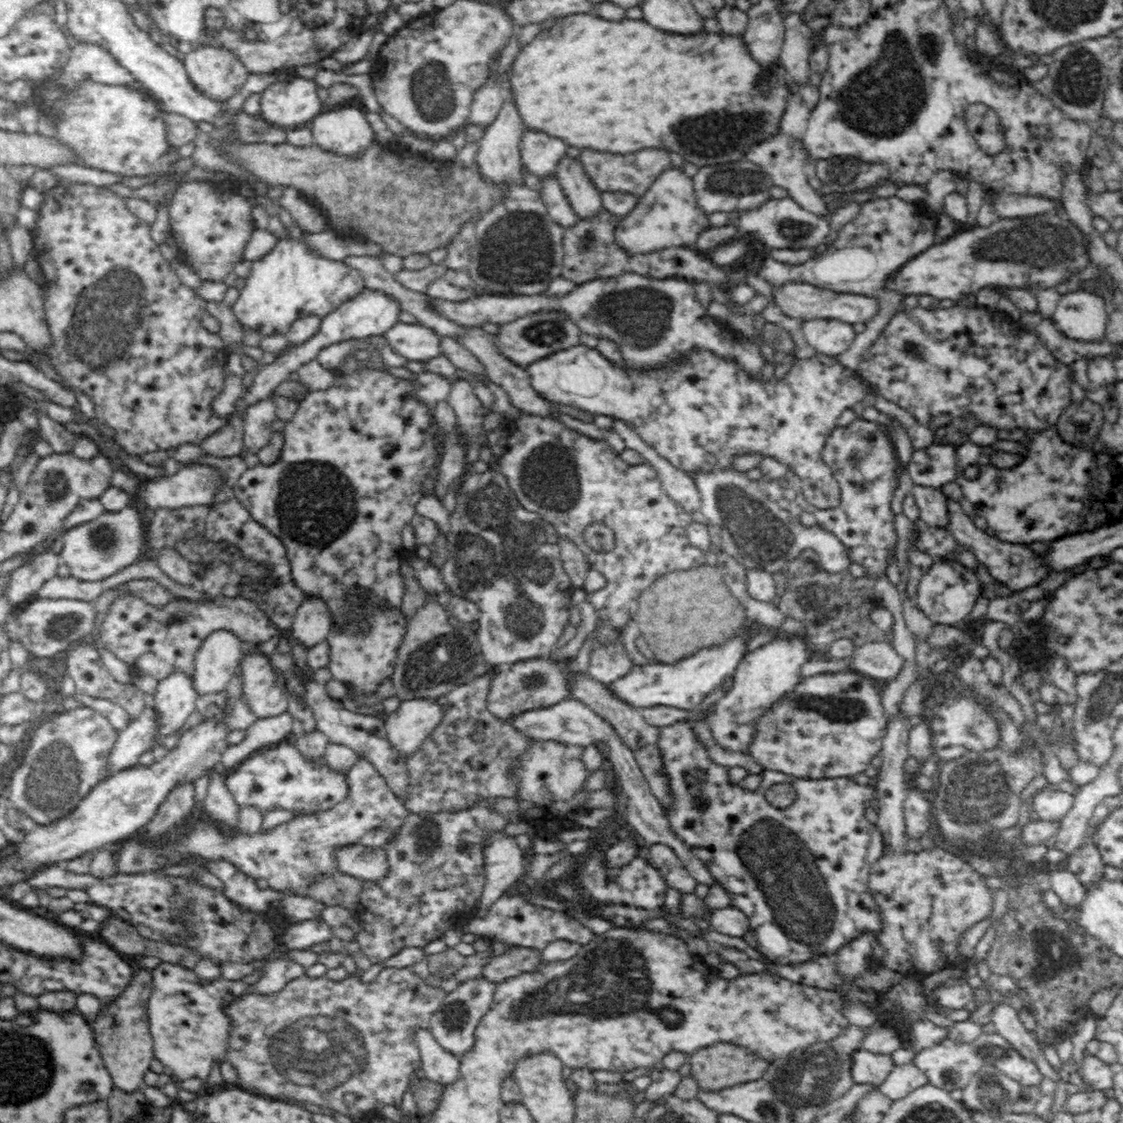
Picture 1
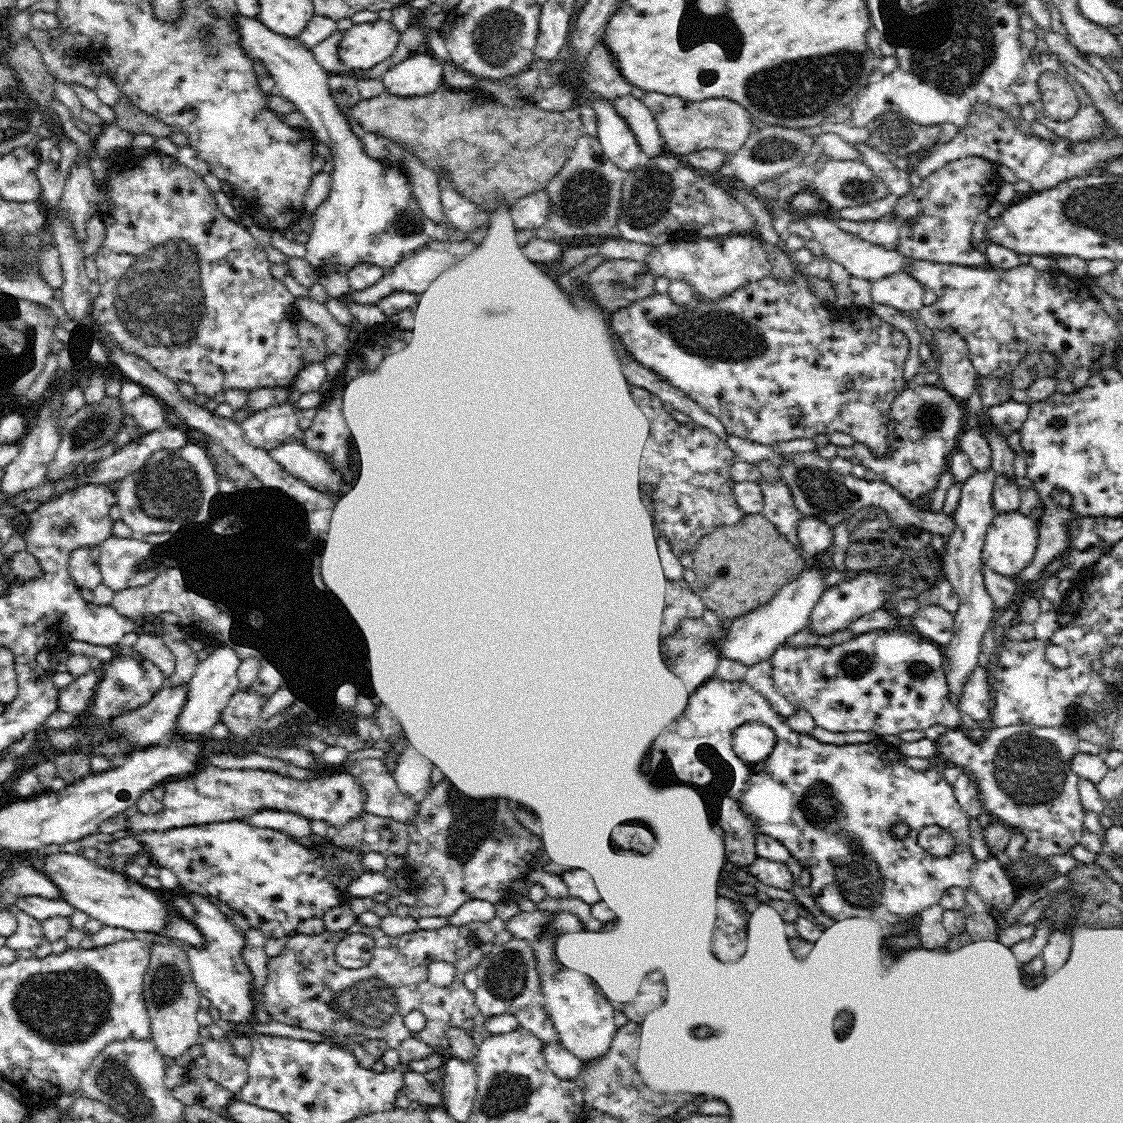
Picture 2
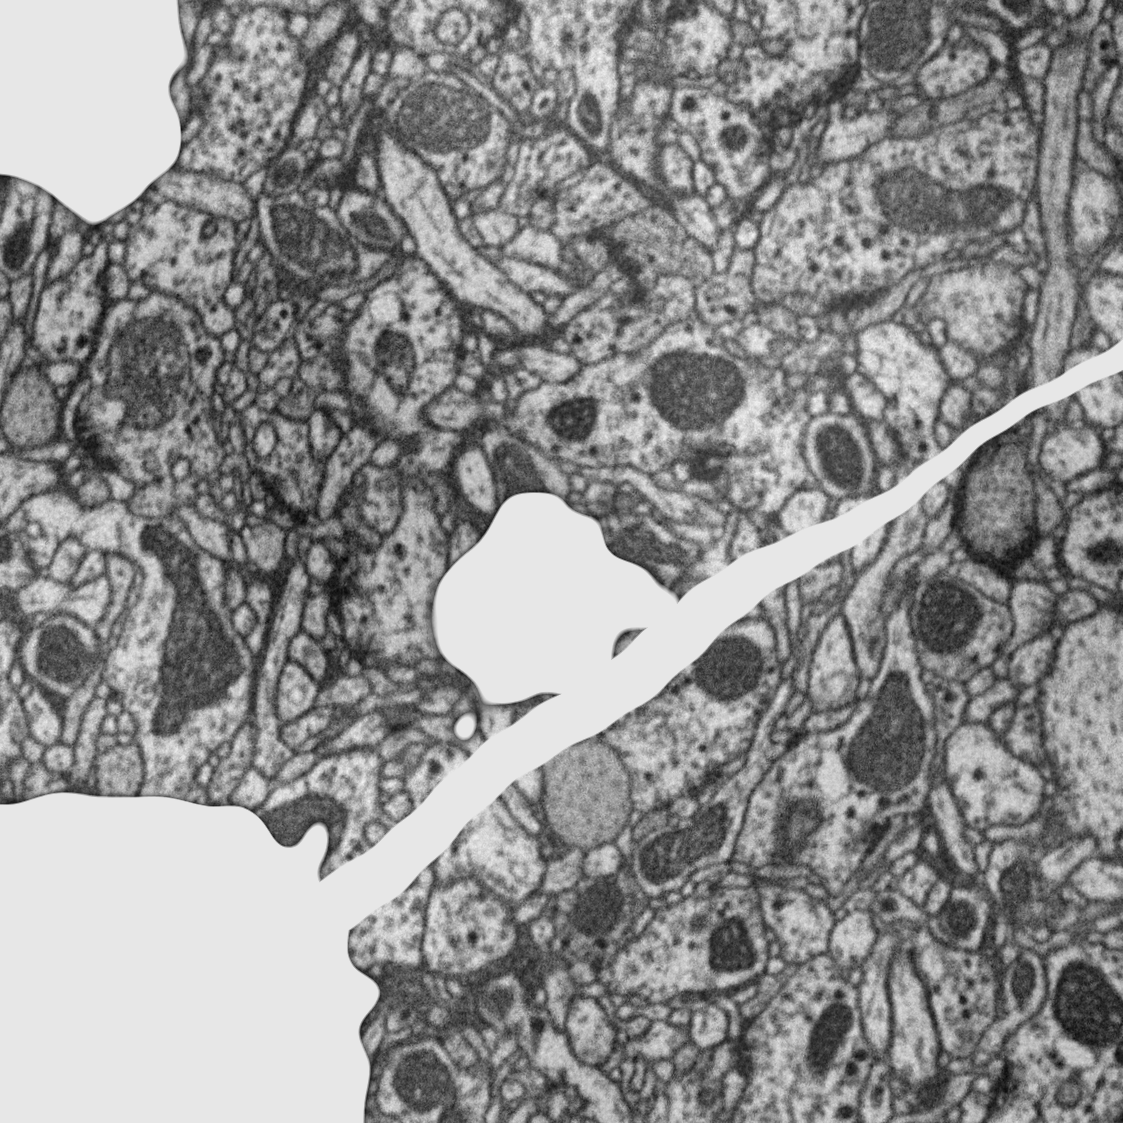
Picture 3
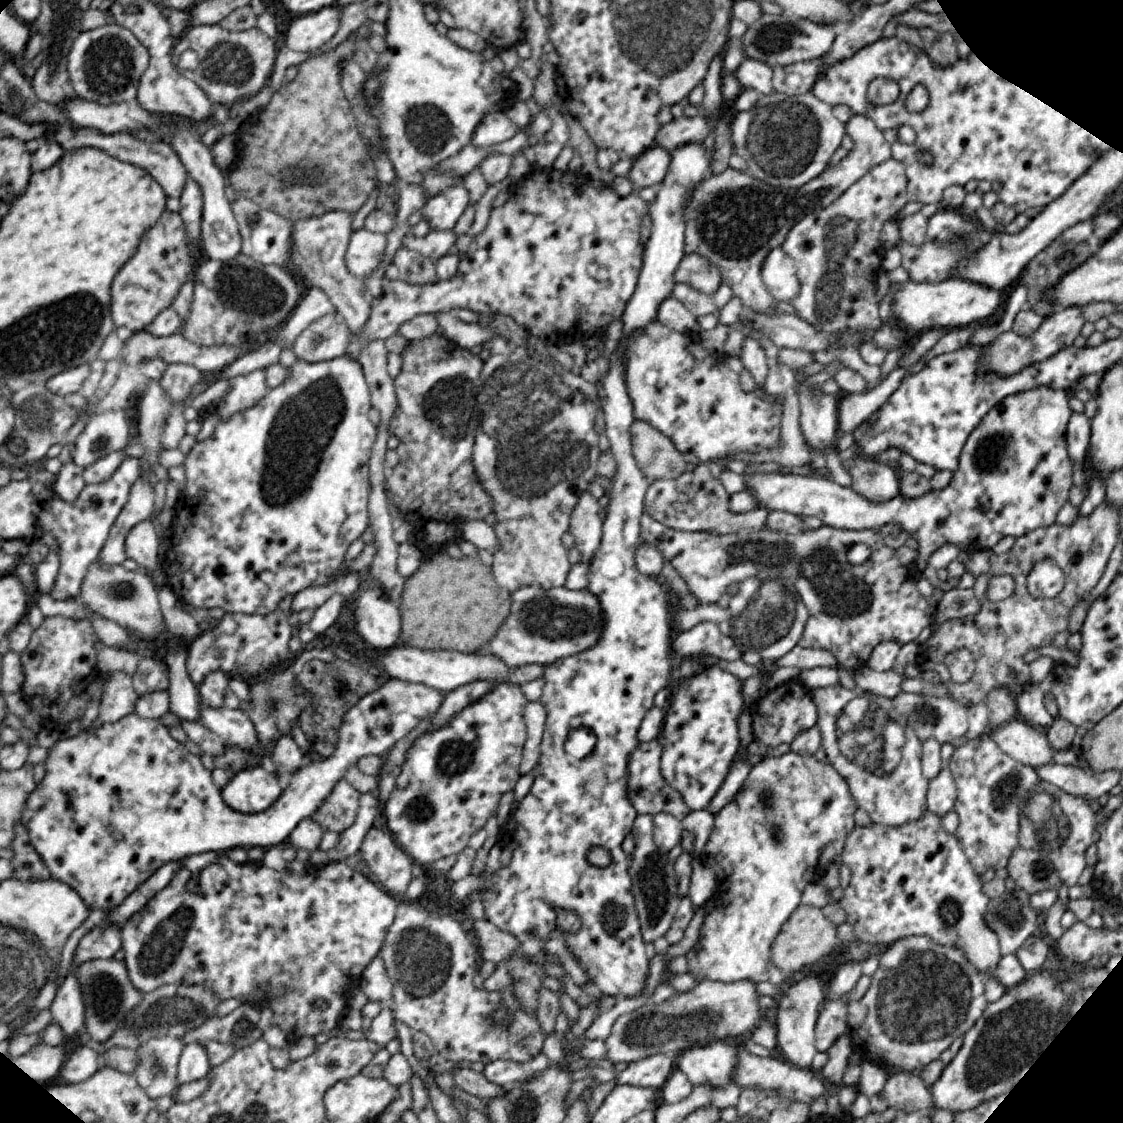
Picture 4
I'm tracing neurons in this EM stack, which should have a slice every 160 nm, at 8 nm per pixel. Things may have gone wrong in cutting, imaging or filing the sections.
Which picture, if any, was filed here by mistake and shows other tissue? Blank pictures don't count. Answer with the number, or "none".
none

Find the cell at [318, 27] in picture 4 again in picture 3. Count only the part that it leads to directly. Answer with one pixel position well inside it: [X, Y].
[1065, 451]

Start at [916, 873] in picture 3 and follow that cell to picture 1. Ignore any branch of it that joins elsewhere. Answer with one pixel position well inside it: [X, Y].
[887, 234]

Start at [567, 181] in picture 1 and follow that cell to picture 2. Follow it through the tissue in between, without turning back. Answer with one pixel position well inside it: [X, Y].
[631, 110]

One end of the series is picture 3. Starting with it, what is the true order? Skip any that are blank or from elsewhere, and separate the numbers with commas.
3, 1, 2, 4

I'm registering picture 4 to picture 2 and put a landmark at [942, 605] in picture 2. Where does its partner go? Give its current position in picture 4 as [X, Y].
[357, 787]

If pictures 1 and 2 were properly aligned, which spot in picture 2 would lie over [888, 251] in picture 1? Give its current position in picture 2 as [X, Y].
[951, 218]

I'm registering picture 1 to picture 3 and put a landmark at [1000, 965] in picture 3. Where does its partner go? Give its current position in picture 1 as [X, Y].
[847, 200]

